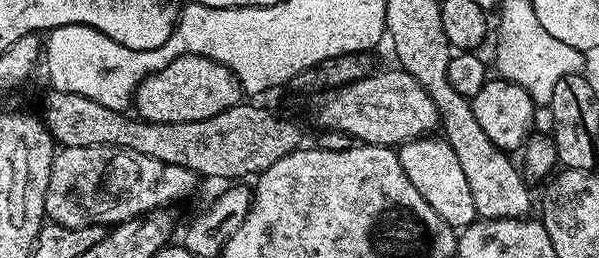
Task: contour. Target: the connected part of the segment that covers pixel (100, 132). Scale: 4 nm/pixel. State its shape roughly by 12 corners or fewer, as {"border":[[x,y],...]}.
{"border":[[53,89],[59,148],[123,147],[198,177],[242,181],[304,143],[250,101],[149,123]]}

